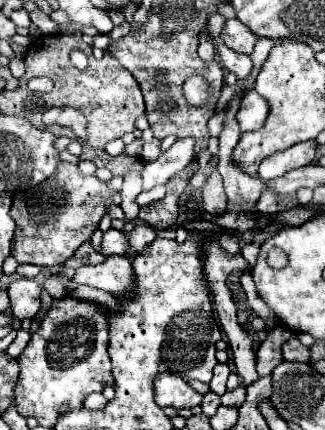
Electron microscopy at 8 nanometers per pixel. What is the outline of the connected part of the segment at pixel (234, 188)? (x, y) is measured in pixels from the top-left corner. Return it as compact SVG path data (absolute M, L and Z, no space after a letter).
M234 100L232 106L228 108L228 118L226 118L226 126L220 134L220 150L218 150L218 172L224 178L224 188L226 188L226 196L228 196L228 206L226 212L218 217L212 217L210 214L203 212L201 219L218 224L220 228L228 228L228 230L238 230L238 232L248 232L256 226L256 202L260 198L260 194L264 192L264 184L260 178L252 178L248 174L244 174L236 164L232 164L232 152L234 146L238 144L240 138L240 128L236 124L236 110L240 106L240 100Z

